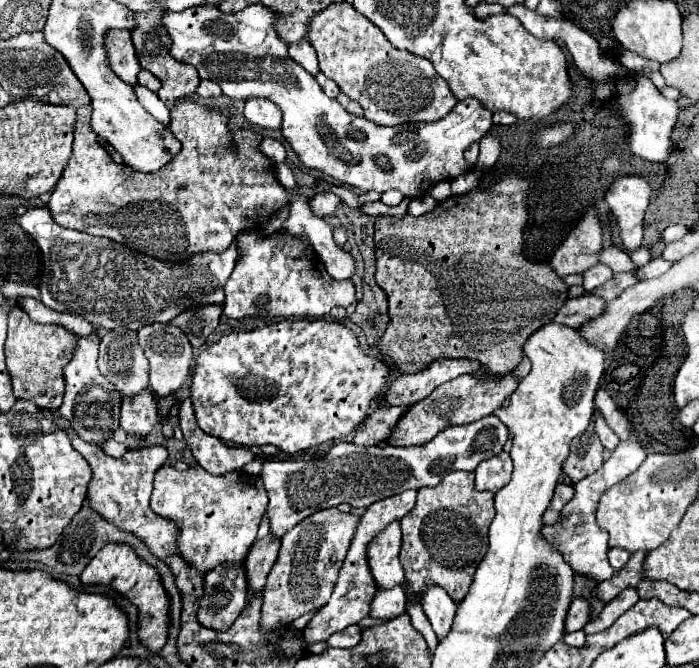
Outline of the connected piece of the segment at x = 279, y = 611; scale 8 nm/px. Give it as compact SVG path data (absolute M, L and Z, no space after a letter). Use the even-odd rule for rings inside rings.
M323 509L283 535L279 557L267 575L265 603L261 607L263 631L275 631L275 627L289 627L297 617L313 613L329 601L339 567L343 565L343 559L355 535L357 523L359 517L355 513Z

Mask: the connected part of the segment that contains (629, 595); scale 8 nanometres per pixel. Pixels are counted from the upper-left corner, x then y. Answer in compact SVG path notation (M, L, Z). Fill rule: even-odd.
M625 589L625 591L621 591L611 603L607 603L607 605L603 607L603 611L601 611L601 615L599 615L597 619L589 621L589 623L583 627L583 633L587 633L587 635L589 635L589 633L599 633L599 631L611 627L611 623L613 623L617 617L621 617L637 599L639 599L639 595L637 595L635 589Z

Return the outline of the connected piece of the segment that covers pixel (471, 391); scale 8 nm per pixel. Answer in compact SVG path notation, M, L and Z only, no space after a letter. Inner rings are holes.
M513 373L501 375L501 379L489 383L489 381L479 381L473 375L461 375L453 381L443 383L443 387L437 387L427 399L415 403L409 411L405 411L405 415L401 415L401 419L397 421L397 425L393 427L387 445L393 447L409 447L409 445L423 445L427 441L431 441L439 431L447 429L449 425L467 425L473 423L481 417L491 415L495 409L503 407L505 399L517 389L517 383L513 379Z

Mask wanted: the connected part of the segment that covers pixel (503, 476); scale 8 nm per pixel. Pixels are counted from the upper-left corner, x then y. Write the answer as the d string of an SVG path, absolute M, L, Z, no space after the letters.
M499 453L487 461L481 461L475 469L475 487L479 491L497 493L505 483L509 483L513 471L513 461L509 453Z

